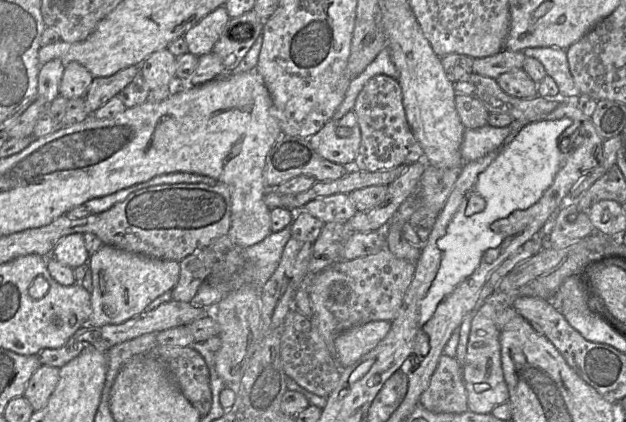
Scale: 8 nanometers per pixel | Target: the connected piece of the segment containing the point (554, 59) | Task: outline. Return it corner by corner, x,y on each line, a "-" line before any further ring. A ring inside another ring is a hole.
531,47
523,50
526,57
537,59
547,75
554,79
561,98
576,98
581,95
570,71
567,52
558,47

